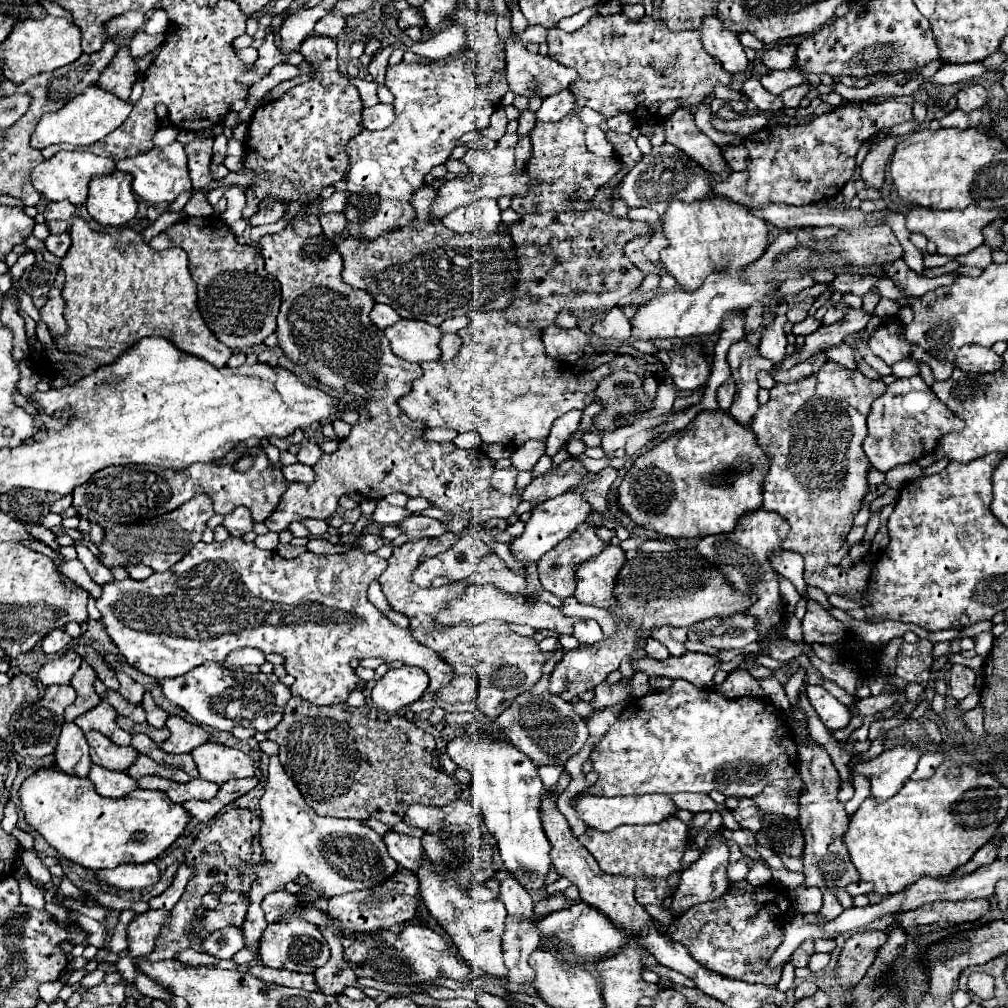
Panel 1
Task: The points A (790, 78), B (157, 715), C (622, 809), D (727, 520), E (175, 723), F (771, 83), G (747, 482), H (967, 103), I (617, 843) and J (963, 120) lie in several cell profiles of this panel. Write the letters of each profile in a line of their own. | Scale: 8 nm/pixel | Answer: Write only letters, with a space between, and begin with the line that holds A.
A F
B
C
D G
E
H
I
J

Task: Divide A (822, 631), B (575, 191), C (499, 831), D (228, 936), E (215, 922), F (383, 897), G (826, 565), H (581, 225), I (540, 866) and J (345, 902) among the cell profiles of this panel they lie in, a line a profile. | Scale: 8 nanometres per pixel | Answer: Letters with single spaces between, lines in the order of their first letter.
A
B
C I
D
E
F J
G
H

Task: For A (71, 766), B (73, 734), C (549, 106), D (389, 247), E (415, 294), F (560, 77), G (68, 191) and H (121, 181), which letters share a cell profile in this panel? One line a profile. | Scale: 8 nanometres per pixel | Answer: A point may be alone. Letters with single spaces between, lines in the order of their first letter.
A B
C
D E
F
G
H

